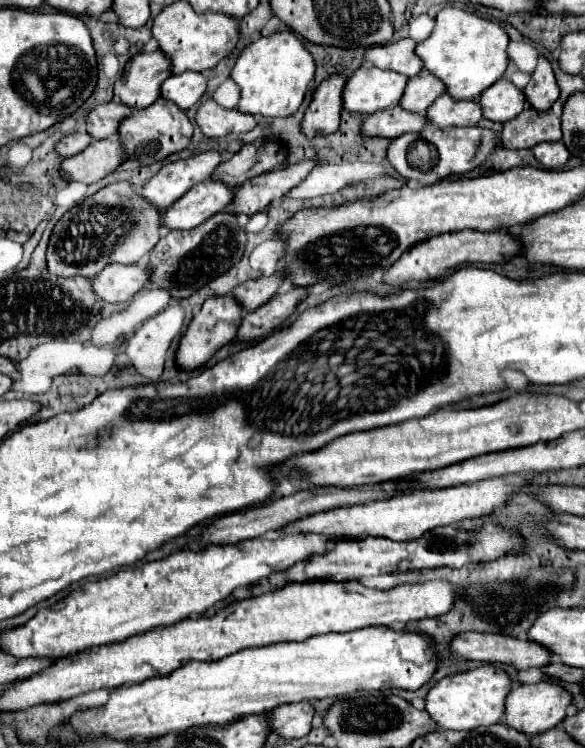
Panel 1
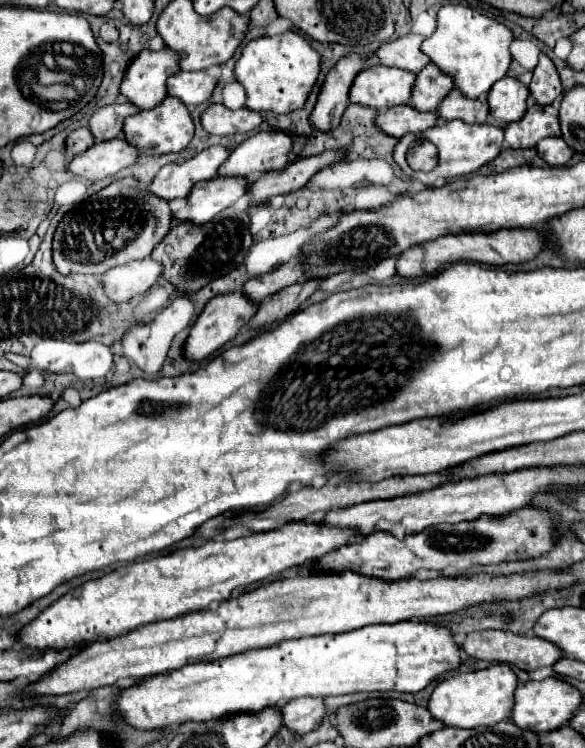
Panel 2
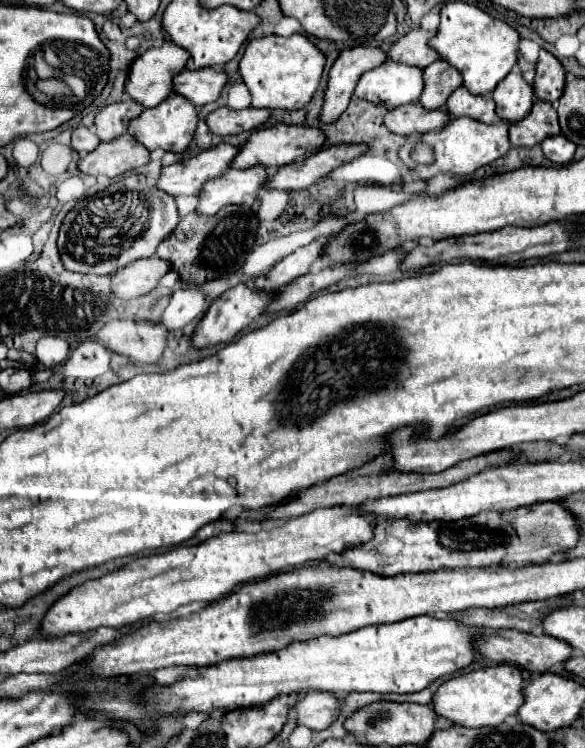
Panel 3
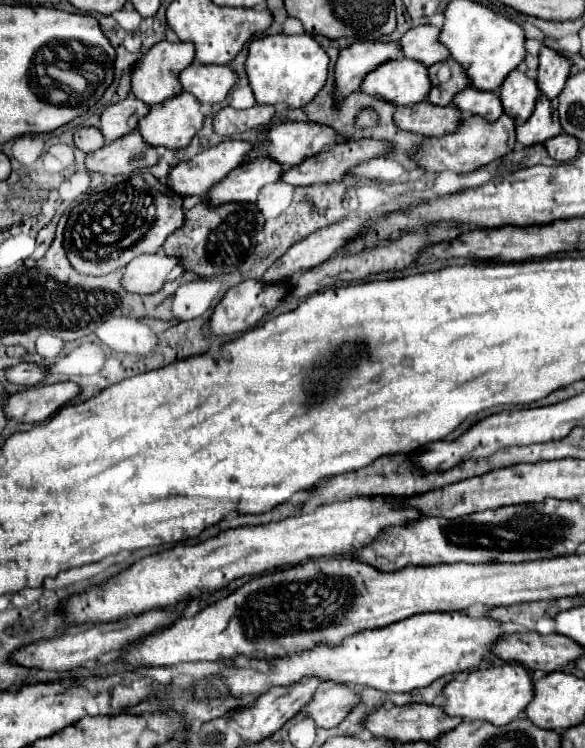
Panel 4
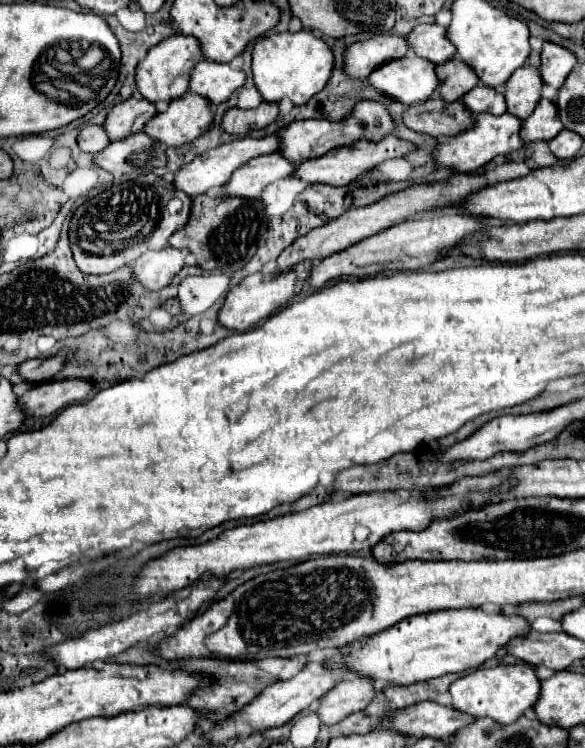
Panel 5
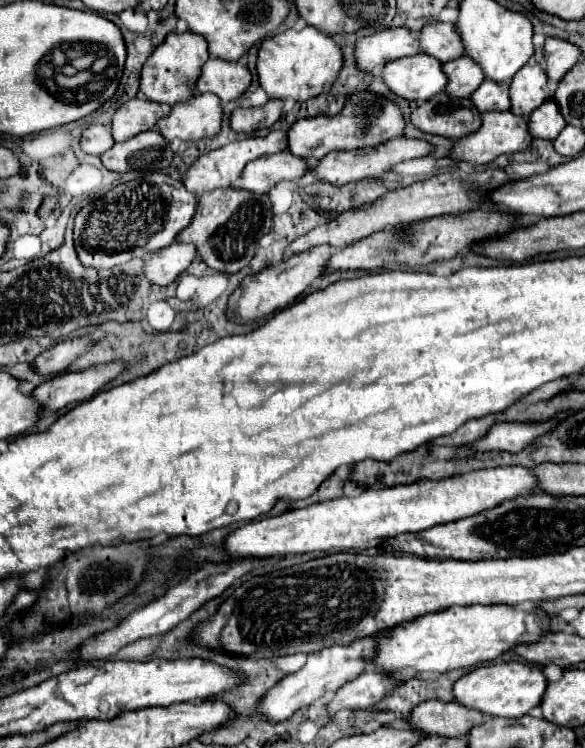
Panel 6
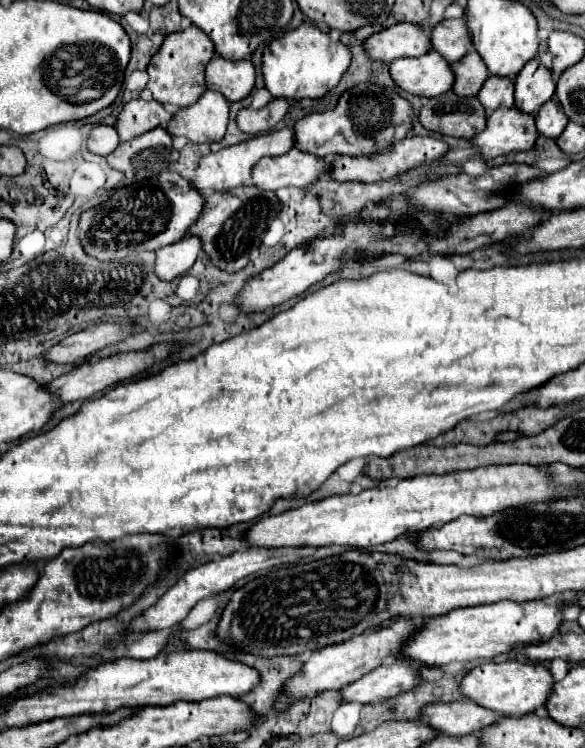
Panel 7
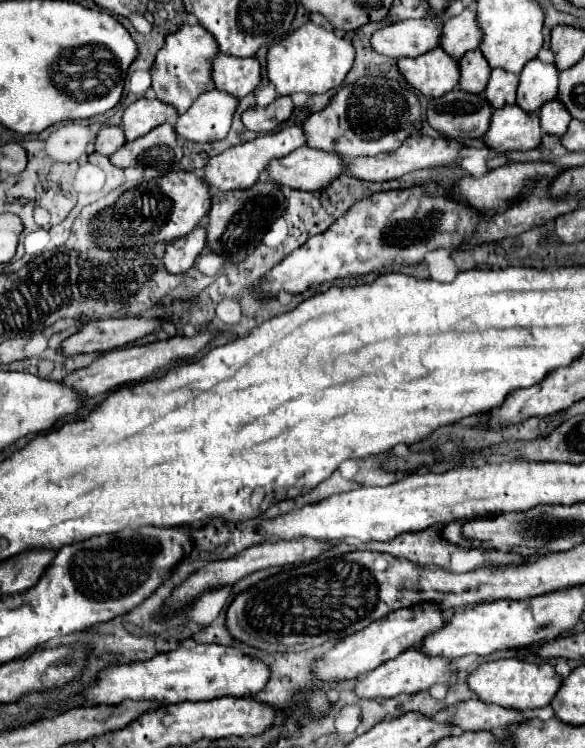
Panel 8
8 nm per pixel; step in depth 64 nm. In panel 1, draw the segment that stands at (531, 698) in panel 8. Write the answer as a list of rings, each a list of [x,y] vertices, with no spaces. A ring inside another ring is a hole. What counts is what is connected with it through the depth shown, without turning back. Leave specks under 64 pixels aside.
[[[488,664],[488,666],[474,668],[474,670],[466,670],[460,674],[446,676],[436,686],[430,688],[430,692],[426,696],[426,712],[442,730],[474,730],[478,726],[492,726],[504,718],[504,700],[506,700],[510,688],[512,688],[512,678],[500,666]]]

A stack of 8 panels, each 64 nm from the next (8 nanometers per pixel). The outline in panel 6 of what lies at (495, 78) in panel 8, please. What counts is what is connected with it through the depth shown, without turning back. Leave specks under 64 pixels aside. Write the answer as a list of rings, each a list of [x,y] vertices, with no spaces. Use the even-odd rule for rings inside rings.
[[[488,78],[480,84],[480,88],[470,98],[480,112],[510,110],[508,86],[506,84],[492,84],[492,80],[488,80]]]

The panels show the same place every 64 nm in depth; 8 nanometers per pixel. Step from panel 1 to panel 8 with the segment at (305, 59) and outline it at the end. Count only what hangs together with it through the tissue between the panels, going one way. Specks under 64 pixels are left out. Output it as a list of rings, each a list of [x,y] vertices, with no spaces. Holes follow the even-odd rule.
[[[308,22],[268,50],[268,80],[276,86],[280,96],[292,96],[296,92],[322,94],[342,86],[352,64],[354,46],[348,38]]]

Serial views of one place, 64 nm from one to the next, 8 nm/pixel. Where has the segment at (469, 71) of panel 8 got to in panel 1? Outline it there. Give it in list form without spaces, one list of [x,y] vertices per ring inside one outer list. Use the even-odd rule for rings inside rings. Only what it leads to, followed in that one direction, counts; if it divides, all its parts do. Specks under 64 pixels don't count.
[[[422,70],[414,78],[408,80],[408,86],[400,100],[400,106],[410,112],[424,114],[432,106],[432,102],[438,96],[442,96],[444,92],[446,92],[444,82],[436,80],[436,76],[432,76],[432,72]]]

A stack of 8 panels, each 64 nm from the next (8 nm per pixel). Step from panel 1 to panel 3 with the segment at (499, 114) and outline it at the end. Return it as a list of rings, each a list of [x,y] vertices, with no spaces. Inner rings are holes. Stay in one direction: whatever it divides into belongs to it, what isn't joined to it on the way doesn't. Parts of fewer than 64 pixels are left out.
[[[512,70],[492,92],[496,102],[498,118],[508,122],[520,122],[534,104],[534,88],[522,76],[522,72]]]

